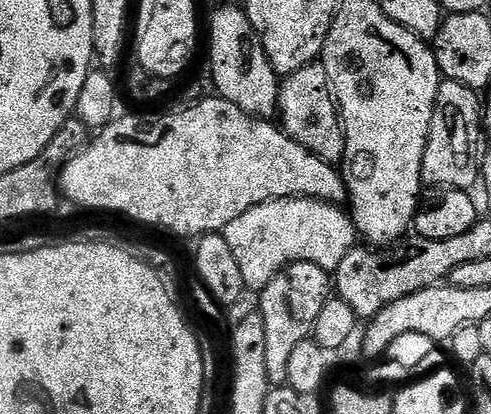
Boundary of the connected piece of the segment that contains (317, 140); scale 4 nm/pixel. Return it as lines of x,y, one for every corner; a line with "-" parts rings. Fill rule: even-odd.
319,62
303,66
303,70
295,70
284,77
279,84
279,124
288,136
299,146
303,146
311,154
318,156
323,162
334,166
340,165
345,156
345,130
341,127
341,117
337,102
333,98
333,87
329,84
327,70

